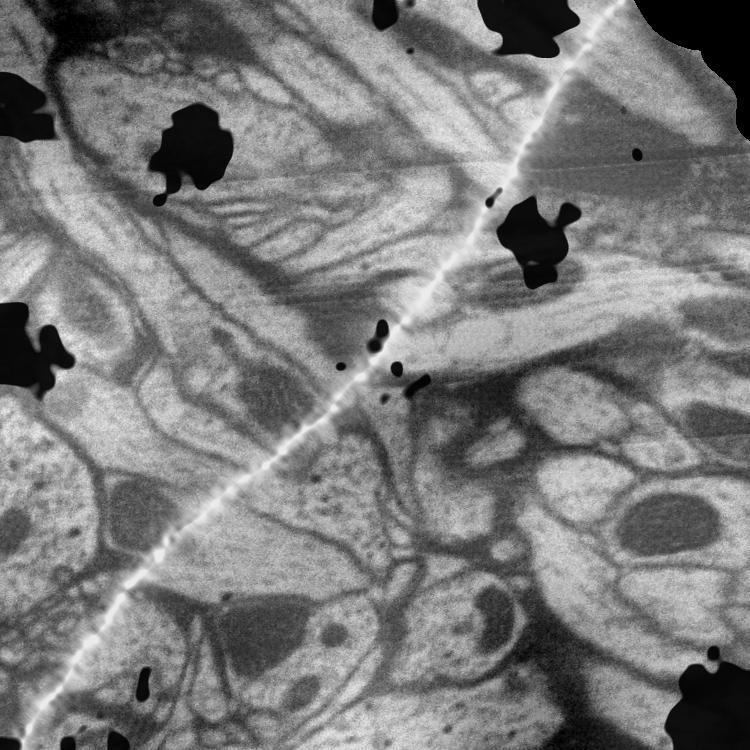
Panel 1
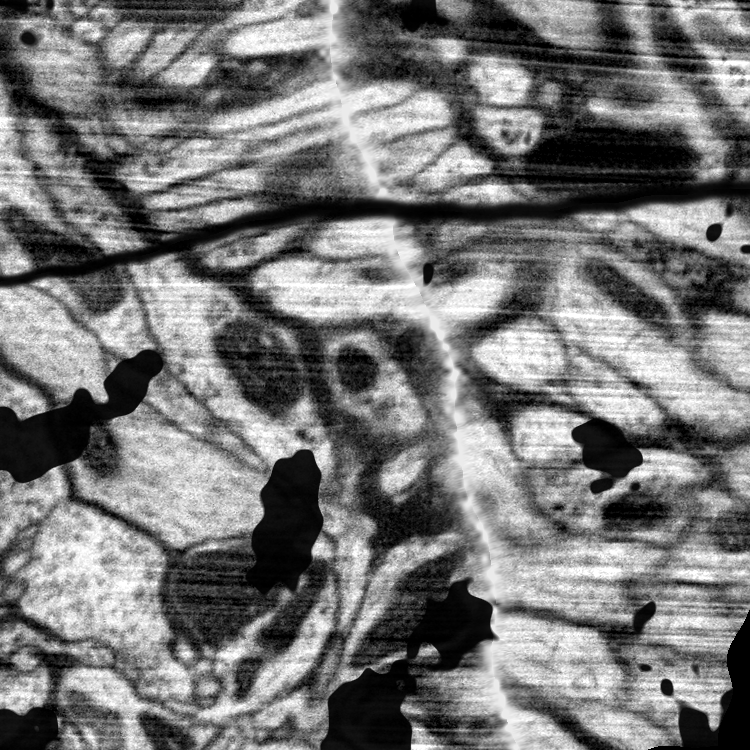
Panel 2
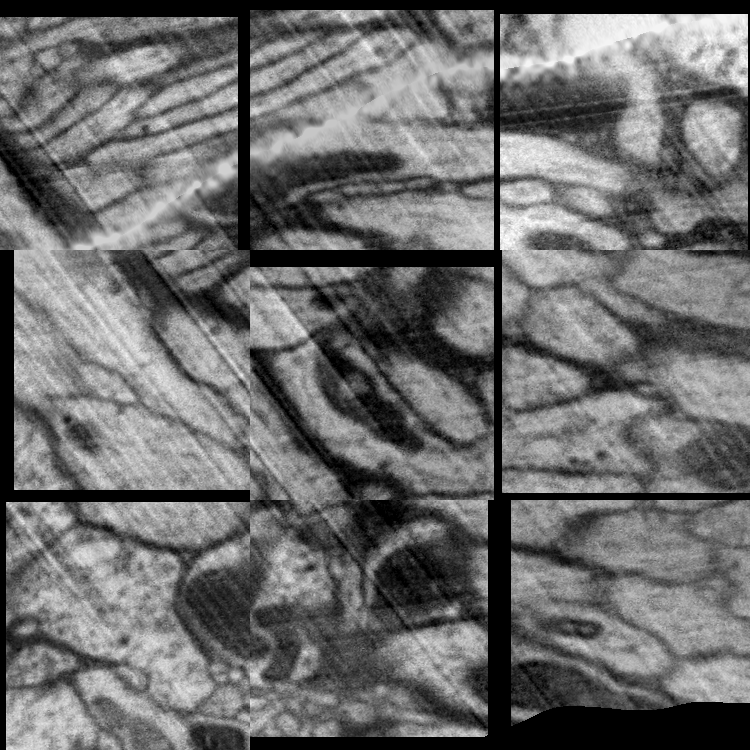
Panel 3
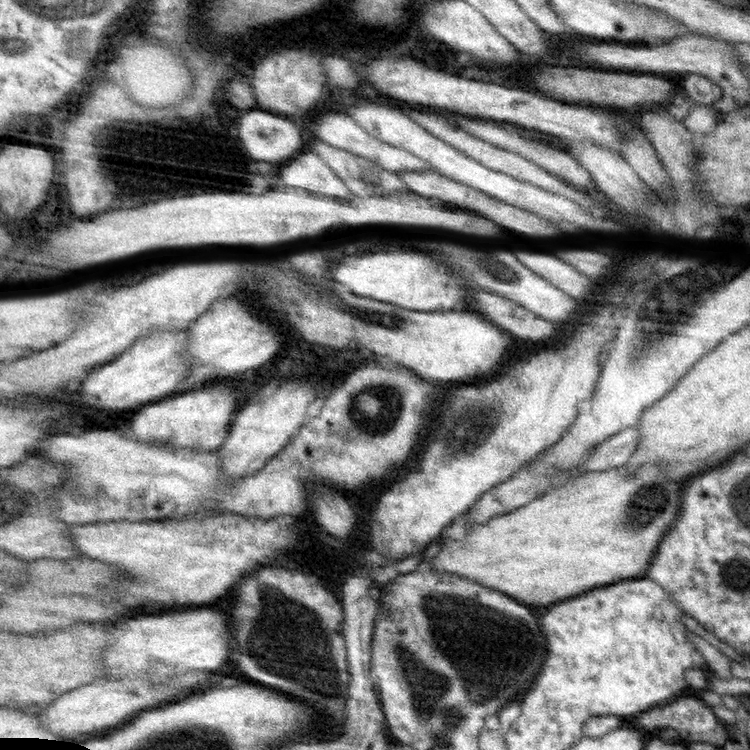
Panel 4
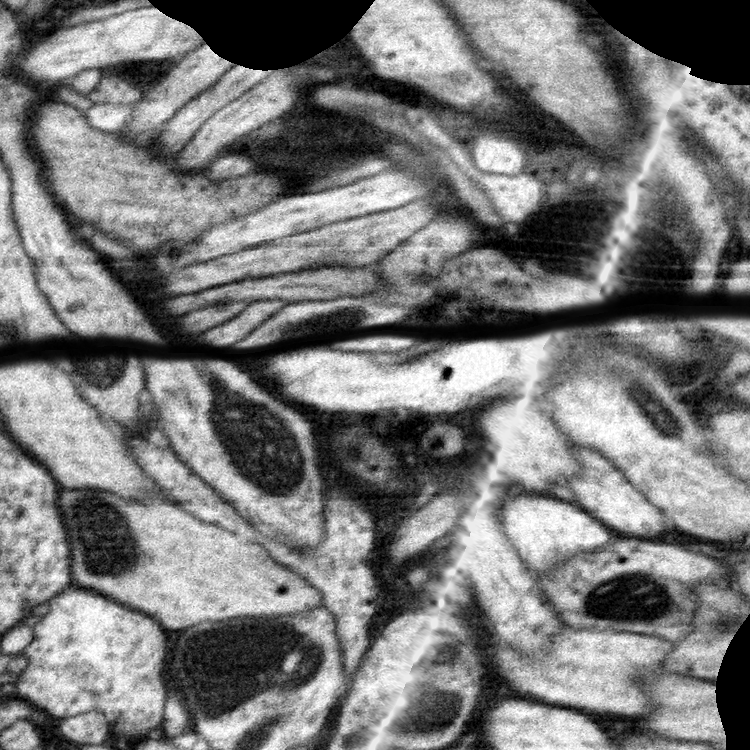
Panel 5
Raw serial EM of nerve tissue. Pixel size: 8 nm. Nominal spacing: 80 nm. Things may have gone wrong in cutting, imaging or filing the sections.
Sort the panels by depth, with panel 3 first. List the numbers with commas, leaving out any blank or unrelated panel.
3, 4, 2, 5, 1

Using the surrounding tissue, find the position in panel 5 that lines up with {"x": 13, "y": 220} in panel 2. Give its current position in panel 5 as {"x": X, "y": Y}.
{"x": 14, "y": 319}

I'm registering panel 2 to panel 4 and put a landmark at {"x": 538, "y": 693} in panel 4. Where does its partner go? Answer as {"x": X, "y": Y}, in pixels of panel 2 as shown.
{"x": 161, "y": 631}

